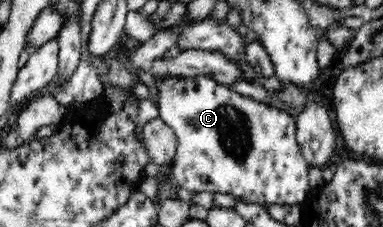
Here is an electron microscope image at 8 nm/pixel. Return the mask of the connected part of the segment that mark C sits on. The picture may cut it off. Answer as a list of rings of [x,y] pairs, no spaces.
[[[156,75],[150,81],[154,85],[154,91],[158,91],[158,101],[160,118],[164,120],[168,126],[172,127],[172,130],[178,137],[178,146],[176,154],[171,161],[171,171],[175,178],[175,183],[186,190],[191,190],[194,193],[198,192],[213,192],[213,193],[228,193],[238,197],[241,201],[246,204],[292,204],[300,205],[306,200],[307,194],[312,189],[310,182],[308,181],[307,168],[309,164],[307,160],[302,156],[300,147],[298,146],[296,135],[295,135],[295,118],[286,113],[284,109],[275,107],[270,103],[260,102],[254,98],[248,96],[241,96],[239,93],[232,92],[226,85],[220,85],[216,83],[211,77],[208,76],[183,76],[178,75]]]

